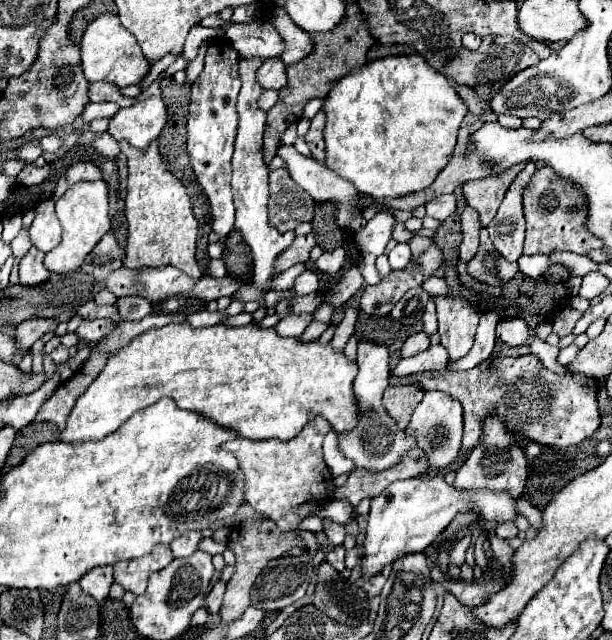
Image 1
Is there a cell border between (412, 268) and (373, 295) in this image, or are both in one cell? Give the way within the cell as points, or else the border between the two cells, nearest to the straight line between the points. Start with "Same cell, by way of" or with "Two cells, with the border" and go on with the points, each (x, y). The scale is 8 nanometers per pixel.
Same cell, by way of (394, 282)

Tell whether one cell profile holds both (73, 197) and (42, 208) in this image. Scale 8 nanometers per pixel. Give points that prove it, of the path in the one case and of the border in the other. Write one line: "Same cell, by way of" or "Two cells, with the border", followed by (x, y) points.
Two cells, with the border (46, 254), (49, 251), (51, 251), (53, 247), (56, 247), (61, 242), (62, 237), (62, 227), (60, 221), (57, 219), (56, 216), (56, 202)

